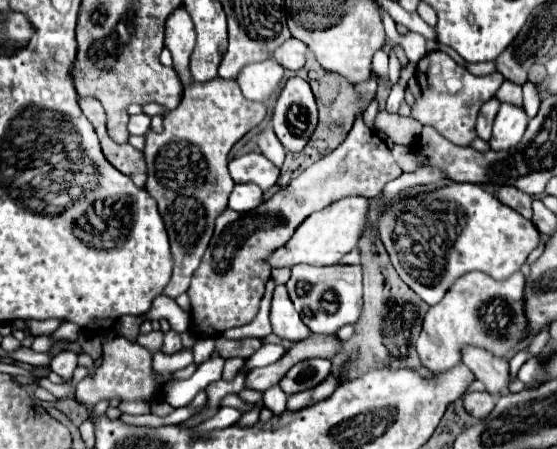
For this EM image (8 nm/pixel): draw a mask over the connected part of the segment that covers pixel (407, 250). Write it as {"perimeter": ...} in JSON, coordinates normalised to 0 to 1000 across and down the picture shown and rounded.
{"perimeter":[[[815,408],[750,430],[743,439],[697,448],[689,461],[682,461],[679,514],[718,621],[729,626],[729,635],[736,635],[743,653],[750,653],[768,679],[783,679],[804,639],[840,604],[869,604],[887,621],[916,617],[966,546],[966,514],[955,492],[937,488],[937,479],[901,457],[883,430],[873,430],[865,416],[844,408]]]}

